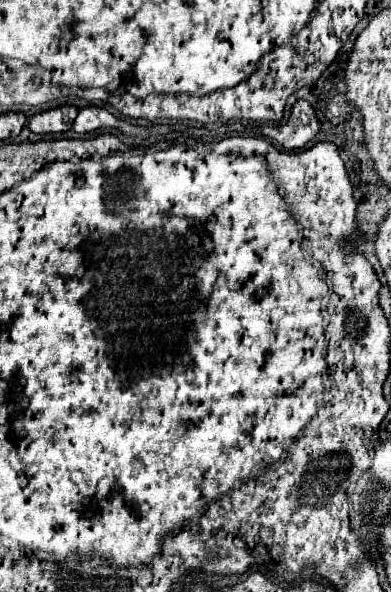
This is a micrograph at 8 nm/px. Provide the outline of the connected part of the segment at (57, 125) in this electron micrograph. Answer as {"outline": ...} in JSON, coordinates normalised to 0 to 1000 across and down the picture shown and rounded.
{"outline":[[[153,179],[138,186],[102,189],[77,199],[72,216],[92,226],[138,226],[138,223],[174,223],[184,220],[189,199],[199,196],[199,182],[189,179]]]}

